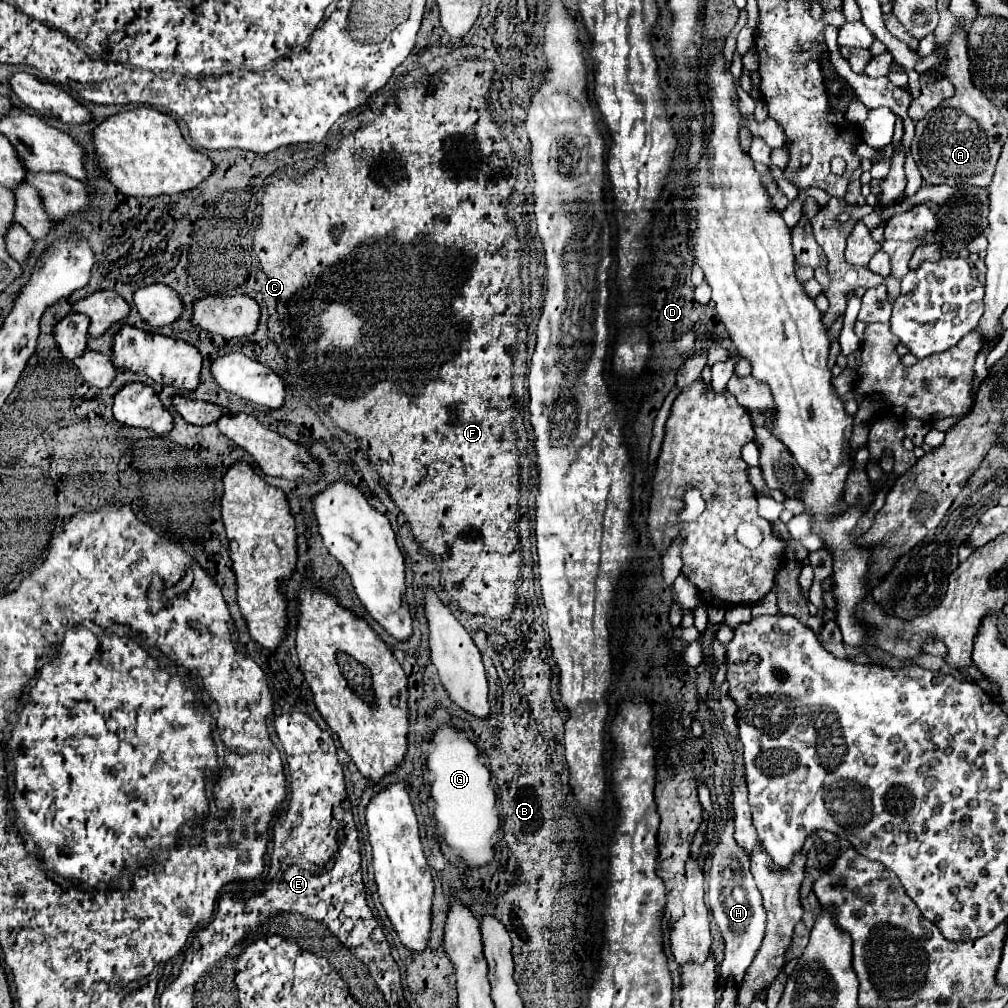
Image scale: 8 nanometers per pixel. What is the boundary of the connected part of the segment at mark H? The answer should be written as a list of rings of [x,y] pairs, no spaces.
[[[727,824],[721,842],[715,848],[711,870],[709,870],[709,908],[713,912],[713,918],[723,934],[725,940],[725,958],[719,968],[719,978],[729,980],[733,978],[733,984],[737,990],[741,988],[743,976],[747,968],[751,966],[757,950],[761,948],[761,942],[765,938],[765,922],[767,914],[761,902],[761,894],[753,882],[753,876],[749,872],[749,856],[737,846],[733,838],[733,824]]]

